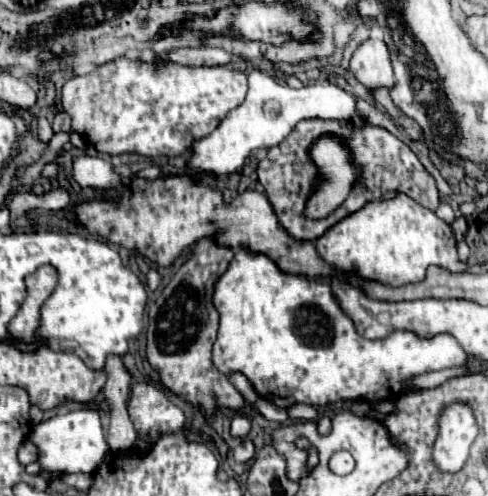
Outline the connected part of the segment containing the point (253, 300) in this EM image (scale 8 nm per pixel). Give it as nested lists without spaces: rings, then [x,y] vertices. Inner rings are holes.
[[[245,247],[235,251],[227,271],[215,281],[213,305],[221,317],[217,341],[213,343],[213,365],[221,373],[241,371],[261,397],[265,395],[265,399],[283,409],[293,403],[327,405],[341,399],[389,399],[391,395],[403,395],[403,381],[407,377],[453,367],[467,359],[465,351],[451,335],[421,339],[411,331],[395,331],[385,339],[363,339],[355,331],[351,317],[347,317],[339,307],[329,284],[308,279],[305,275],[283,273],[267,255],[253,253]]]

